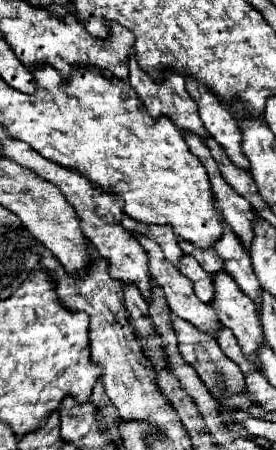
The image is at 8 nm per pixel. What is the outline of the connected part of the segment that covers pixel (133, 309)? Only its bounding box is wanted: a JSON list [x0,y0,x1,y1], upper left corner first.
[123,282,147,328]

